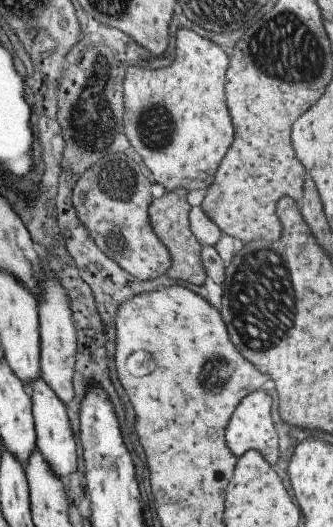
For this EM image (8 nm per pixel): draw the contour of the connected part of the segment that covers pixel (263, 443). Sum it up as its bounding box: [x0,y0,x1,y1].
[223,390,282,466]

